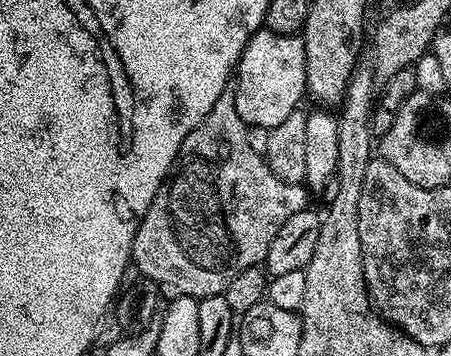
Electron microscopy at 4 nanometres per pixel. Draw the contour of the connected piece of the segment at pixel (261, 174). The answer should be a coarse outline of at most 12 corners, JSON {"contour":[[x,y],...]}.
{"contour":[[235,89],[186,136],[132,262],[165,299],[263,263],[299,182],[250,148]]}

